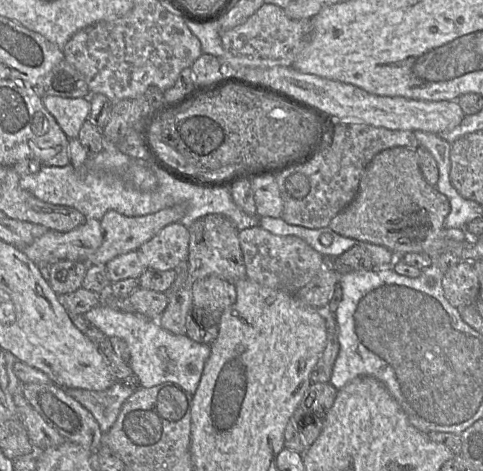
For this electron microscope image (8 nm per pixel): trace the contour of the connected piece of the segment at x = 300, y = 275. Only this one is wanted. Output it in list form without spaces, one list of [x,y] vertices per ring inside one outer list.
[[[261,226],[239,232],[239,242],[247,278],[275,290],[296,294],[325,266],[325,257],[296,236],[275,235]]]

